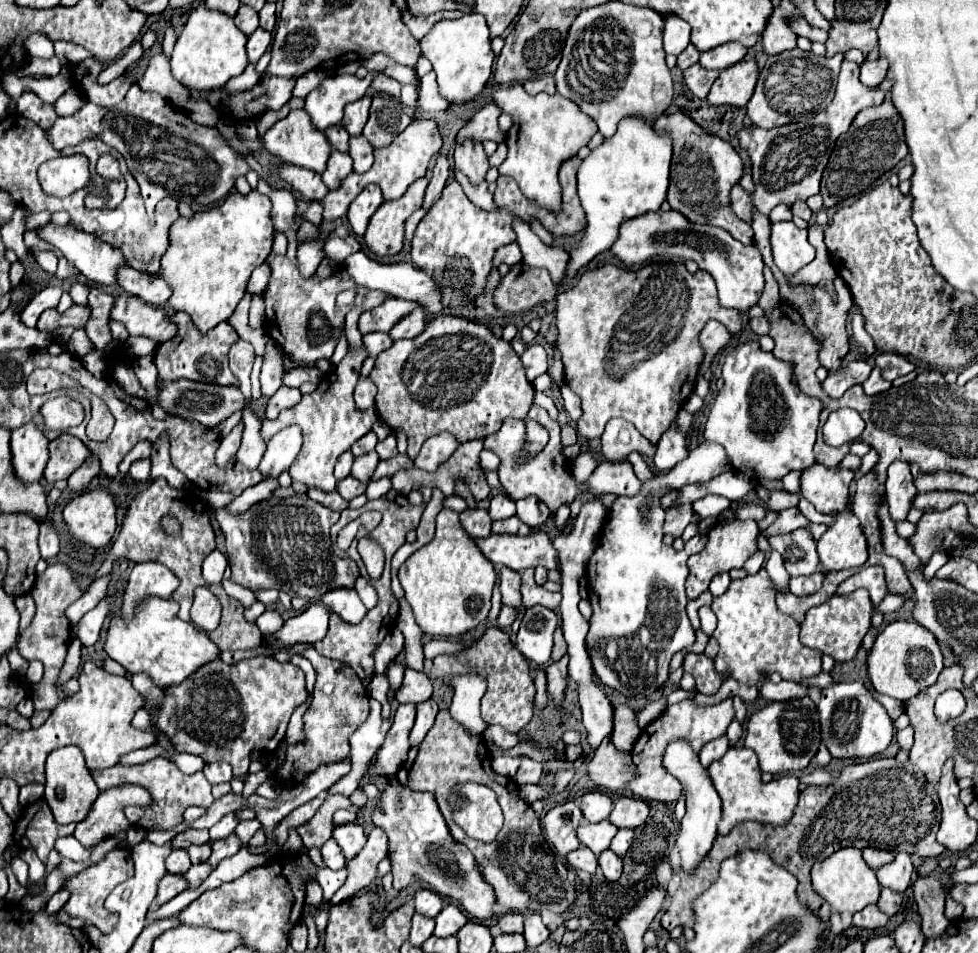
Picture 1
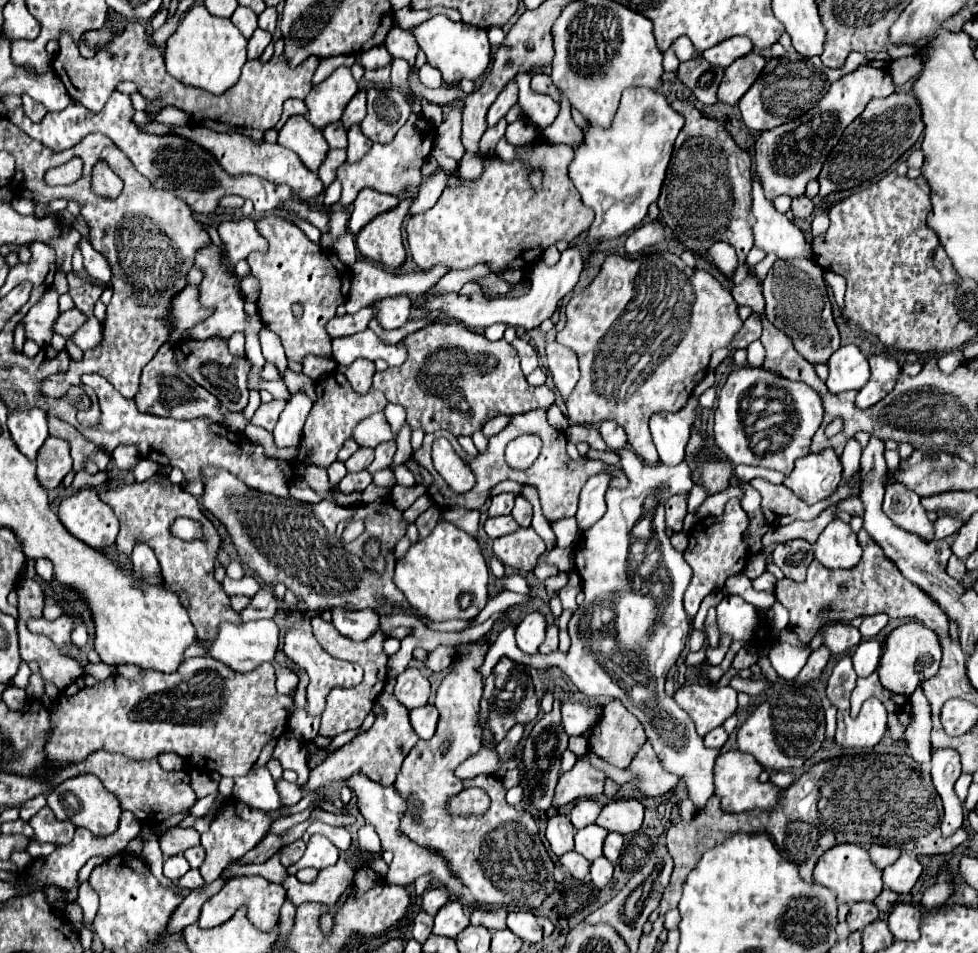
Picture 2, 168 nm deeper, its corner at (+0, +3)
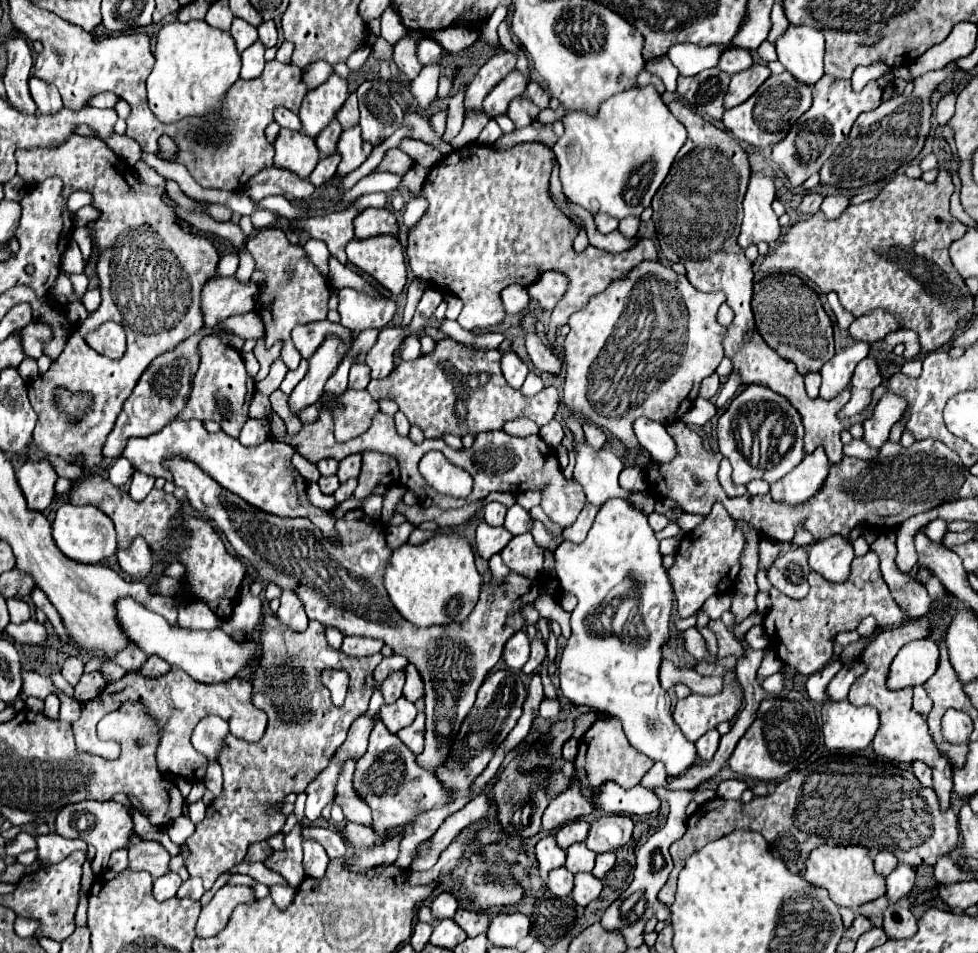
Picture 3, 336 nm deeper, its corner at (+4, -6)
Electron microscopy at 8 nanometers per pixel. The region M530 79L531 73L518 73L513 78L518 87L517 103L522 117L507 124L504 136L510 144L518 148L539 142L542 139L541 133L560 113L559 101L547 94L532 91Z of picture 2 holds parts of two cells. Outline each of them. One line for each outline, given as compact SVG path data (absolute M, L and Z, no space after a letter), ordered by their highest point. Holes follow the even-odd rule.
M518 73L513 78L518 87L517 103L522 111L522 118L544 131L554 122L560 113L558 100L547 94L531 90L531 73Z
M519 118L510 124L507 124L504 136L508 142L518 148L522 148L525 144L536 144L542 137L543 132L534 124L526 121L524 118Z

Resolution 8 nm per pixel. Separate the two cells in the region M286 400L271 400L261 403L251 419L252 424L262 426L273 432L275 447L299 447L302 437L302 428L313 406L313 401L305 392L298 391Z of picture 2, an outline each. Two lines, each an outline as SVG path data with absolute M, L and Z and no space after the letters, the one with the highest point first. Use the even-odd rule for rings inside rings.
M303 391L291 396L273 429L274 444L279 449L300 446L302 428L313 406L313 401Z
M273 399L271 402L261 403L254 414L254 417L251 419L252 424L262 426L262 428L266 428L266 430L273 432L275 424L277 423L281 412L284 411L286 404L286 400L280 399Z

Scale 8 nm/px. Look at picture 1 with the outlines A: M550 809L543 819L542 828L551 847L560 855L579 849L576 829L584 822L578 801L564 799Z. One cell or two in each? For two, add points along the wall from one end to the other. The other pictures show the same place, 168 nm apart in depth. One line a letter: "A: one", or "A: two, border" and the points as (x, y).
A: one

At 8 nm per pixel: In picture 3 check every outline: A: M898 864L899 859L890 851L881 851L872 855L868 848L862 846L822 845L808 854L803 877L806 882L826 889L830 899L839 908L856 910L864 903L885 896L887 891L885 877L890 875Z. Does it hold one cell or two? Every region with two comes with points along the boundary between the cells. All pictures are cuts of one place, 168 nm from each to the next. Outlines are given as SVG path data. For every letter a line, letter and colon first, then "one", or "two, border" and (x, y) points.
A: two, border (873, 855), (873, 868), (884, 878)

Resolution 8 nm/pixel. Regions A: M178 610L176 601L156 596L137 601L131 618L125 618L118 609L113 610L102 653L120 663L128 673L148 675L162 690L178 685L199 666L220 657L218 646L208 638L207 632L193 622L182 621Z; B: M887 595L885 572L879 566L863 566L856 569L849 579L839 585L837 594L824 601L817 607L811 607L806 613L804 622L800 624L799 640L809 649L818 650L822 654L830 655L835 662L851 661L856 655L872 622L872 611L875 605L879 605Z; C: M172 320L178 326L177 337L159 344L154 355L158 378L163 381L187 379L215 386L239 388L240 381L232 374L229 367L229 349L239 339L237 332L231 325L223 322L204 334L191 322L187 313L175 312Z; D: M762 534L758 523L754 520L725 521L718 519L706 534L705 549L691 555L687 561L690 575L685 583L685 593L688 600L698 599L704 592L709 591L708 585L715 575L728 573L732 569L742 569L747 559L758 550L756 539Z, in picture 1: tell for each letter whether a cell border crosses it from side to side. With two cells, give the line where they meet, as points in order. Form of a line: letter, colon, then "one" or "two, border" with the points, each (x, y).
A: one
B: two, border (836, 594), (846, 594), (858, 588), (863, 588), (874, 605)
C: one
D: one

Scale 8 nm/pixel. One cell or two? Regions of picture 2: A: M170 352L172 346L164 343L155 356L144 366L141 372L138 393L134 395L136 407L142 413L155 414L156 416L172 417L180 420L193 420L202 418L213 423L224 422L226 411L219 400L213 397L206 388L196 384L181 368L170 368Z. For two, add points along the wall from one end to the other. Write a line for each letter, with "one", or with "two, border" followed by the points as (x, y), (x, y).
A: one

